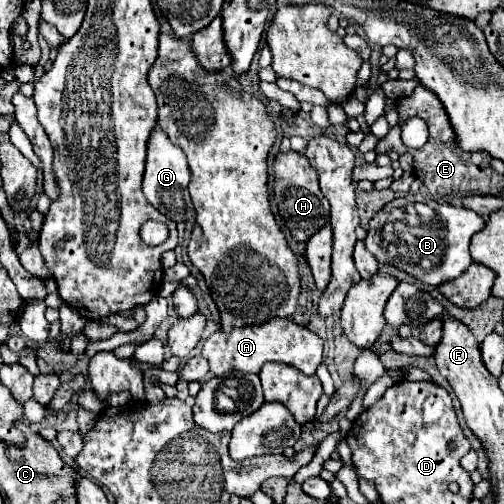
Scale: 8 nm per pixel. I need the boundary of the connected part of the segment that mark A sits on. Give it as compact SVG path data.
M270 319L262 325L234 327L230 333L226 333L222 329L214 331L202 343L200 355L208 359L210 371L218 377L228 371L258 373L266 361L282 361L286 365L300 369L306 375L312 375L312 373L316 373L316 369L322 361L322 343L324 341L314 331L310 331L302 325L296 325L292 319Z

